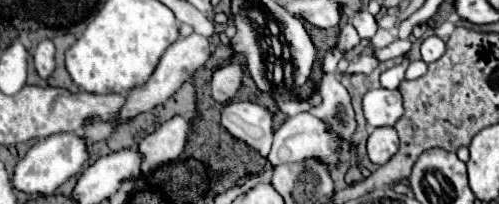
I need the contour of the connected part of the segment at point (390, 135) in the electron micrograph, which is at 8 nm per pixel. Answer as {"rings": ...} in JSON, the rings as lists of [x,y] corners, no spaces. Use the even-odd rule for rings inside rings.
{"rings":[[[381,126],[375,128],[367,138],[367,154],[373,164],[385,164],[399,148],[399,138],[395,128]]]}

